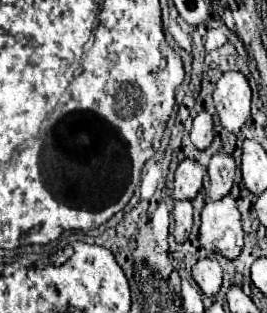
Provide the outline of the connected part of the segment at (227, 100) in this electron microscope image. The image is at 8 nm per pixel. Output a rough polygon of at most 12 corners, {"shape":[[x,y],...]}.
{"shape":[[227,71],[213,101],[221,125],[239,131],[249,119],[251,87]]}

